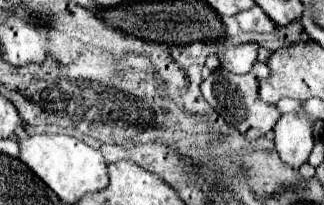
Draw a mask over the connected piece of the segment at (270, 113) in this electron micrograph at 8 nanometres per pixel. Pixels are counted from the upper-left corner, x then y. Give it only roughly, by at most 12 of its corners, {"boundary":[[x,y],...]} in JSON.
{"boundary":[[258,61],[246,75],[218,67],[202,97],[244,137],[258,139],[280,117],[258,97],[270,75]]}

